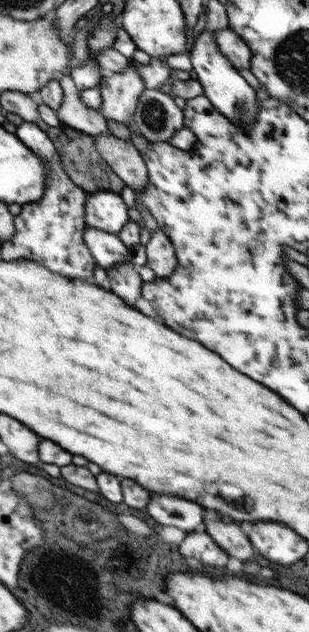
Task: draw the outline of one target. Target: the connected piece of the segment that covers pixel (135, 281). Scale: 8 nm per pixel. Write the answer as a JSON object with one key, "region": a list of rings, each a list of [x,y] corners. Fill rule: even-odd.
{"region":[[[131,260],[127,263],[111,265],[106,269],[106,275],[111,293],[115,293],[117,297],[121,297],[121,301],[135,308],[135,301],[140,297],[142,281]]]}

